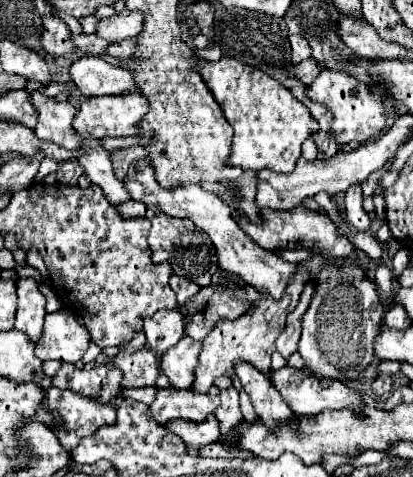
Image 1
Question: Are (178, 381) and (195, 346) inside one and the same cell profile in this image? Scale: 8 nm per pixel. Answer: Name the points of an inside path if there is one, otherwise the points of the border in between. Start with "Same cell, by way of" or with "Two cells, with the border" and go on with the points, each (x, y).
Same cell, by way of (182, 365)

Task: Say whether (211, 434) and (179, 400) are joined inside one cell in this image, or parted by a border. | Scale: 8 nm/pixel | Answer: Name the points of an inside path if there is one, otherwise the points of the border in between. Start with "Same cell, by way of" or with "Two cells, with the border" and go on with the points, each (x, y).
Two cells, with the border (165, 426), (166, 423), (169, 423), (173, 420), (193, 421), (199, 423), (205, 421), (206, 417), (209, 414), (214, 414)

